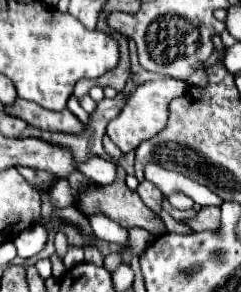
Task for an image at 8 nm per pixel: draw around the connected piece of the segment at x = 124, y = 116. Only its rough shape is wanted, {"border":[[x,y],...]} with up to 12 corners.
{"border":[[157,79],[139,85],[107,135],[123,151],[155,137],[169,101],[187,83]]}

